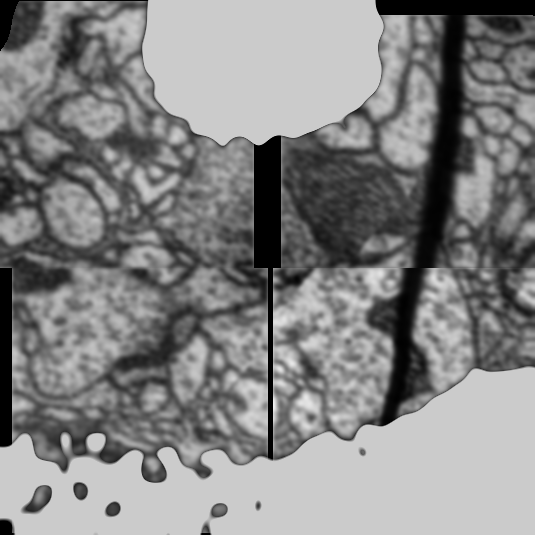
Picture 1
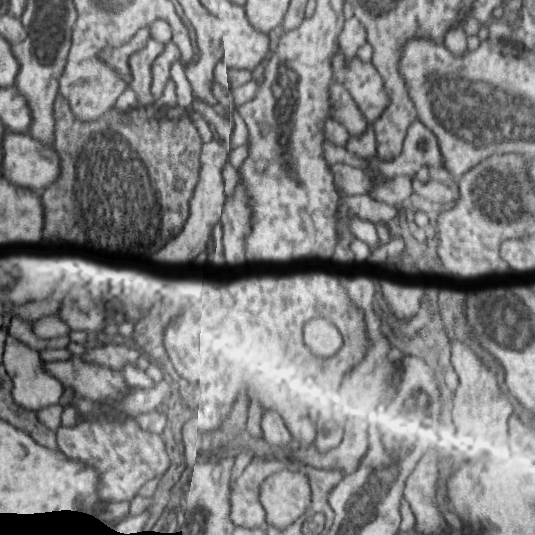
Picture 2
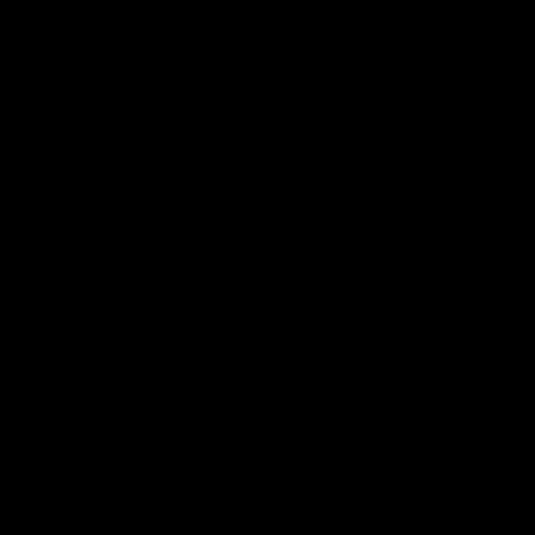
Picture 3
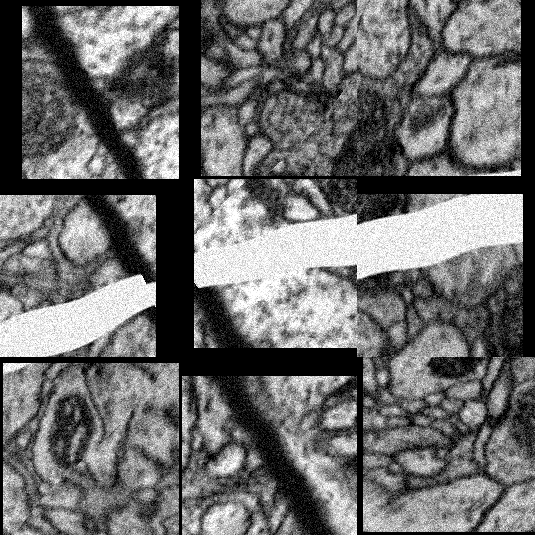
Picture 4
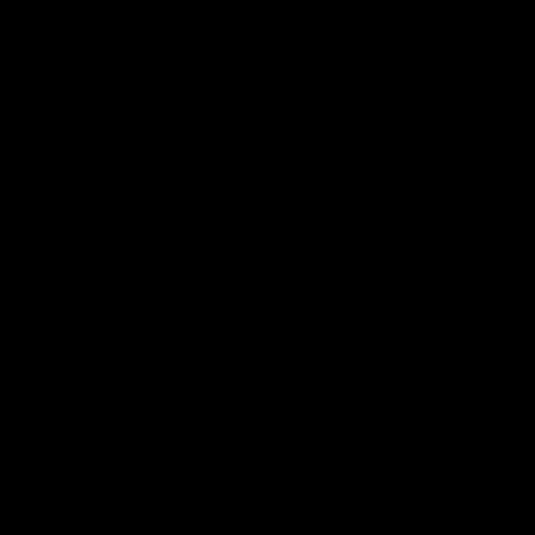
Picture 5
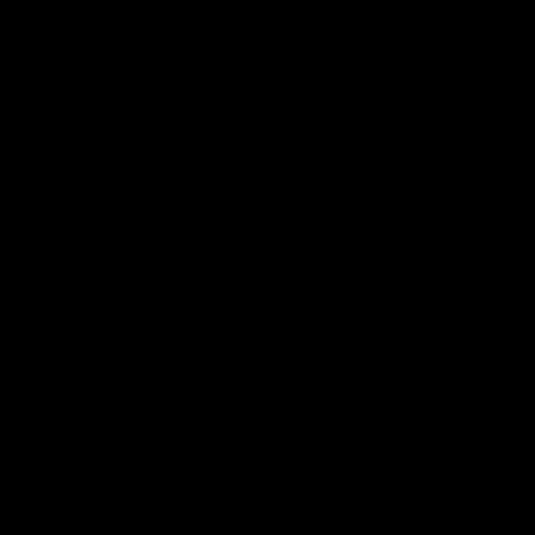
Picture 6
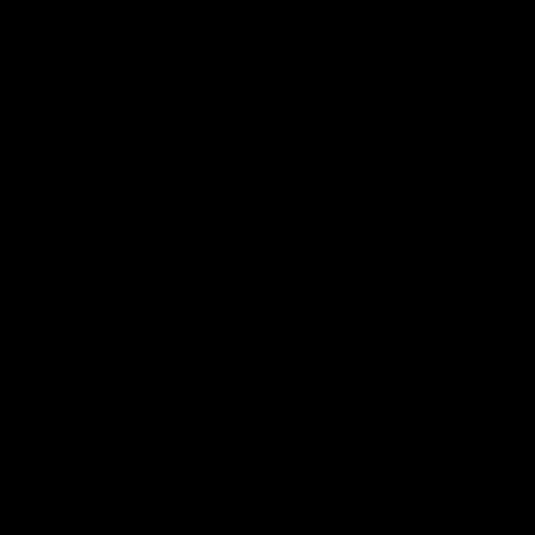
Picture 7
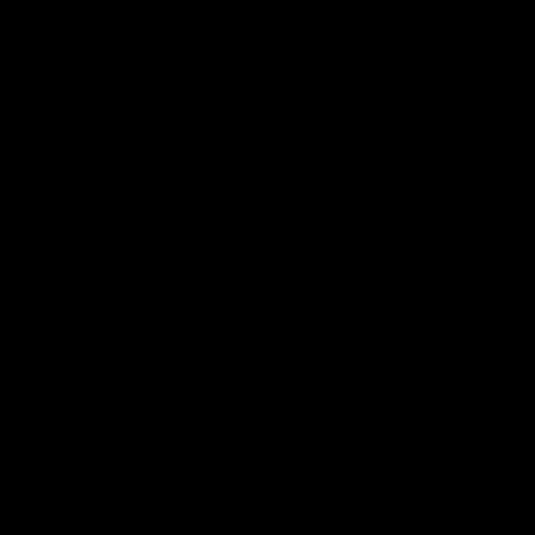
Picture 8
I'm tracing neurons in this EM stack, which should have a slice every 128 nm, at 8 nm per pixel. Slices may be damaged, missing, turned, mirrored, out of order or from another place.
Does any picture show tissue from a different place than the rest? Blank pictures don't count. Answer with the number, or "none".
none

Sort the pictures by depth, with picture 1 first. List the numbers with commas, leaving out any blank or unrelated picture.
1, 4, 2

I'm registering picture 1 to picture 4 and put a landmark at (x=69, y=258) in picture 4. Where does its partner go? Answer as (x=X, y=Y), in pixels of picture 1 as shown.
(x=284, y=436)

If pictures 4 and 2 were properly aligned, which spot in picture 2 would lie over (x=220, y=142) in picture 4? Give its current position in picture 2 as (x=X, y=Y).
(x=251, y=198)

